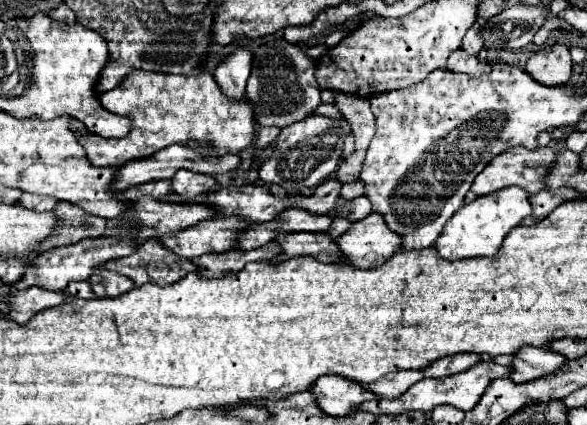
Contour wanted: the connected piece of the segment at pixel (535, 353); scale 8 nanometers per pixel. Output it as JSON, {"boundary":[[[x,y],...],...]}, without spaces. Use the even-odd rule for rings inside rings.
{"boundary":[[[521,346],[515,354],[513,354],[513,362],[511,362],[511,374],[509,378],[517,384],[547,376],[547,372],[555,372],[557,368],[561,368],[561,364],[565,364],[565,356],[551,352],[549,348],[525,348]]]}

